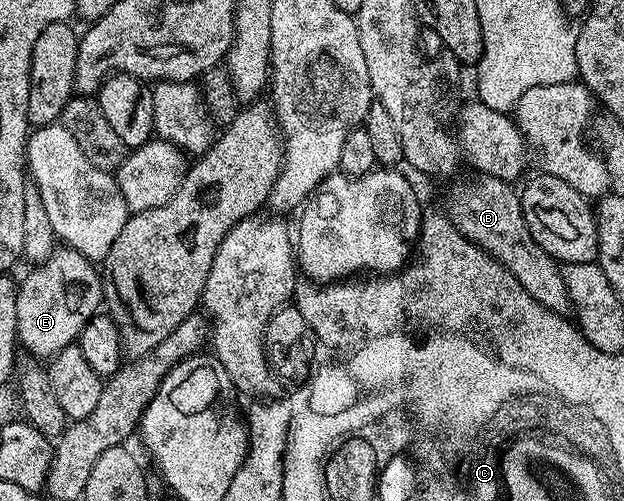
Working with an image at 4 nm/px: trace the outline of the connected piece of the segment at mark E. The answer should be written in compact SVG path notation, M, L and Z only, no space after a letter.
M60 245L45 263L31 268L24 283L22 279L16 292L16 337L27 354L48 361L79 340L80 330L102 307L102 275L92 267L93 260Z

